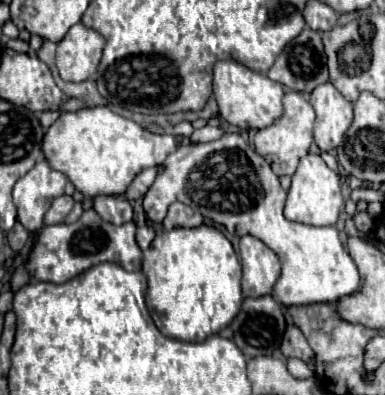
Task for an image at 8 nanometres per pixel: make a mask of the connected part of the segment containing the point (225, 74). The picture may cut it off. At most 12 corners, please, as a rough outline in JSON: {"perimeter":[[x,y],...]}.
{"perimeter":[[236,60],[214,64],[222,120],[260,130],[282,116],[280,82]]}

